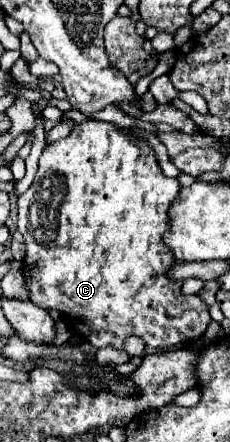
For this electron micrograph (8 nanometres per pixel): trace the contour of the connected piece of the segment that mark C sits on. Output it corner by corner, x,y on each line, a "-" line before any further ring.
87,120
79,126
75,126
75,130
67,138
49,144
39,158
39,170
35,174
33,186
25,194
21,194
19,202
17,202
19,204
17,230
23,234
25,246
27,246
27,254
23,260
23,264
25,264
23,276
25,276
25,290
29,294
29,300
35,302
37,306
45,308
45,310
57,310
63,316
71,318
73,324
77,326
75,332
79,332
93,348
113,346
115,350
123,350
125,340
129,336
143,338
147,348
165,348
165,346
173,346
173,344
203,336
209,322
211,322
209,320
209,306
199,296
185,296
181,292
181,282
167,278
169,268
173,268
177,264
177,260
171,254
171,250
165,246
163,234
169,230
169,206
177,198
179,190
181,190
181,186
177,180
163,176
163,172
155,160
153,148
129,132
127,134
119,132
119,128
115,124

